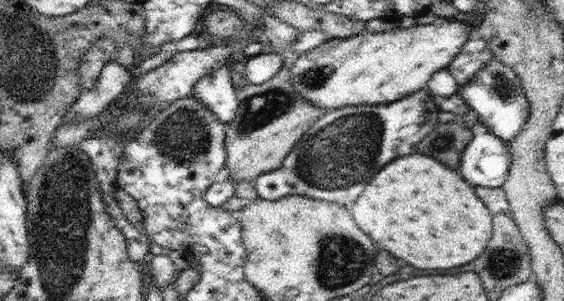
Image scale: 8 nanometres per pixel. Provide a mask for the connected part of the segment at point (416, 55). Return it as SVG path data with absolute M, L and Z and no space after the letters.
M438 18L428 25L416 23L410 28L398 26L386 32L370 32L365 28L362 33L348 38L328 38L297 58L290 69L290 83L306 99L320 105L322 110L394 102L418 89L427 88L432 74L447 68L462 51L466 41L471 38L470 32L473 32L473 26L468 21Z

